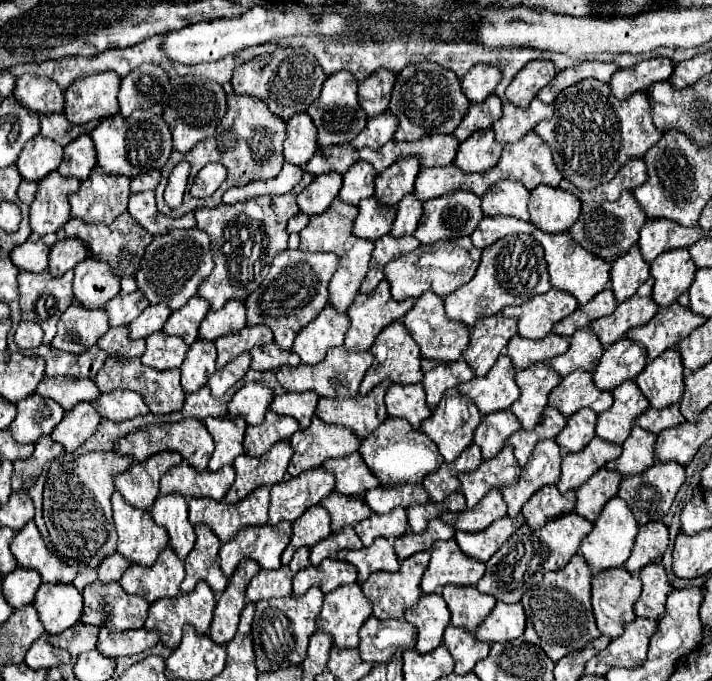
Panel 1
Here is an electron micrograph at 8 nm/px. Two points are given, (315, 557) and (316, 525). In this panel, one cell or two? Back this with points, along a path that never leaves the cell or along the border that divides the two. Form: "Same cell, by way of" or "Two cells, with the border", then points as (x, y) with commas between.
Two cells, with the border (311, 548), (314, 547), (314, 545), (317, 545), (320, 541), (326, 540), (326, 537), (329, 537), (331, 534), (333, 534)

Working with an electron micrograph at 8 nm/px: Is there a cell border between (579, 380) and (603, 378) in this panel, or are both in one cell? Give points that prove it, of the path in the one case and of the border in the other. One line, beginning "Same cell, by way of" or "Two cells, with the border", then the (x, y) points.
Two cells, with the border (592, 374), (594, 385), (596, 385), (596, 387), (600, 391), (611, 392)

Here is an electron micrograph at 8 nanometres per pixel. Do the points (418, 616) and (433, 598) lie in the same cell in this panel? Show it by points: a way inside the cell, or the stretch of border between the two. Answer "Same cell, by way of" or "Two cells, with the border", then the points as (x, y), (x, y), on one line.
Same cell, by way of (421, 606)

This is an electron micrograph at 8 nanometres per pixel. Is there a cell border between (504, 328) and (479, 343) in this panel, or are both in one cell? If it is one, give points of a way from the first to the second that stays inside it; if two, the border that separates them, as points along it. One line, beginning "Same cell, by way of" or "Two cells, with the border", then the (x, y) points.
Same cell, by way of (489, 336)

